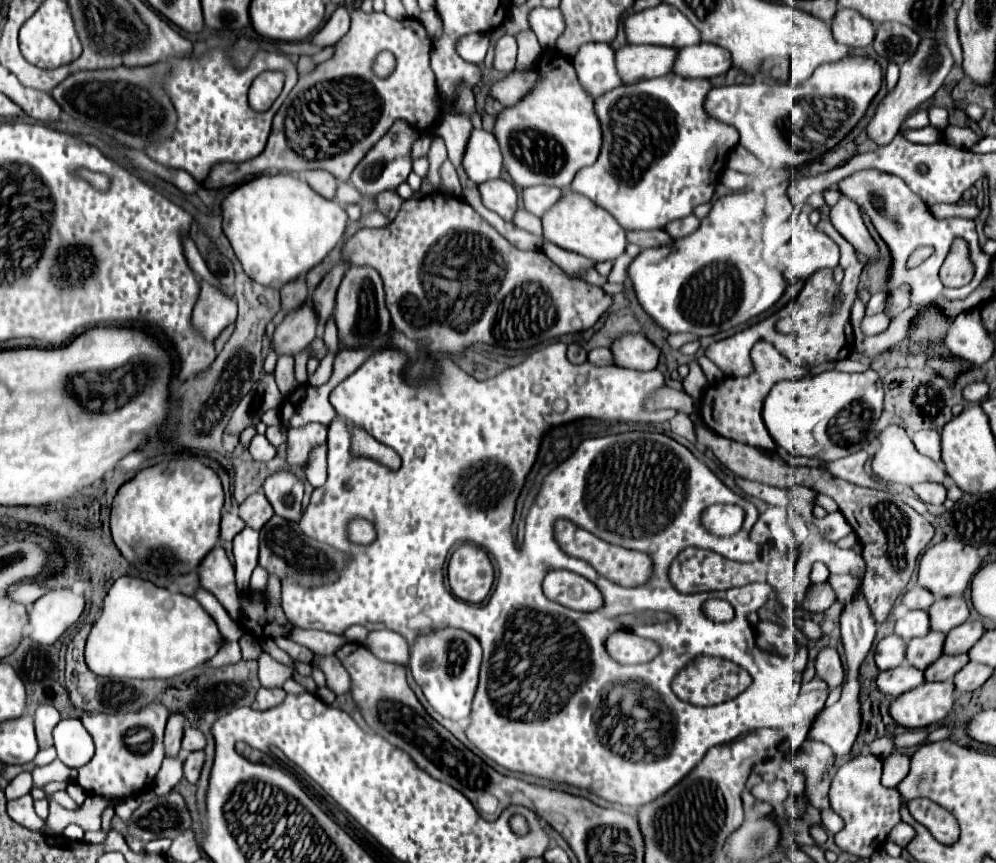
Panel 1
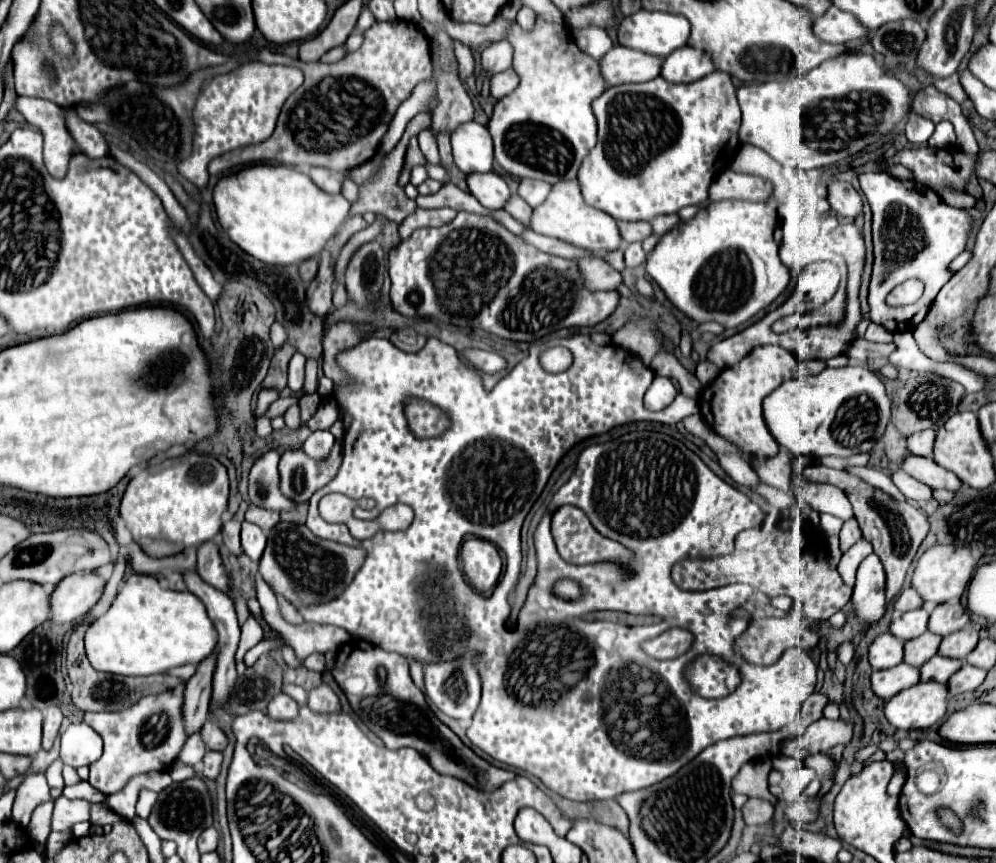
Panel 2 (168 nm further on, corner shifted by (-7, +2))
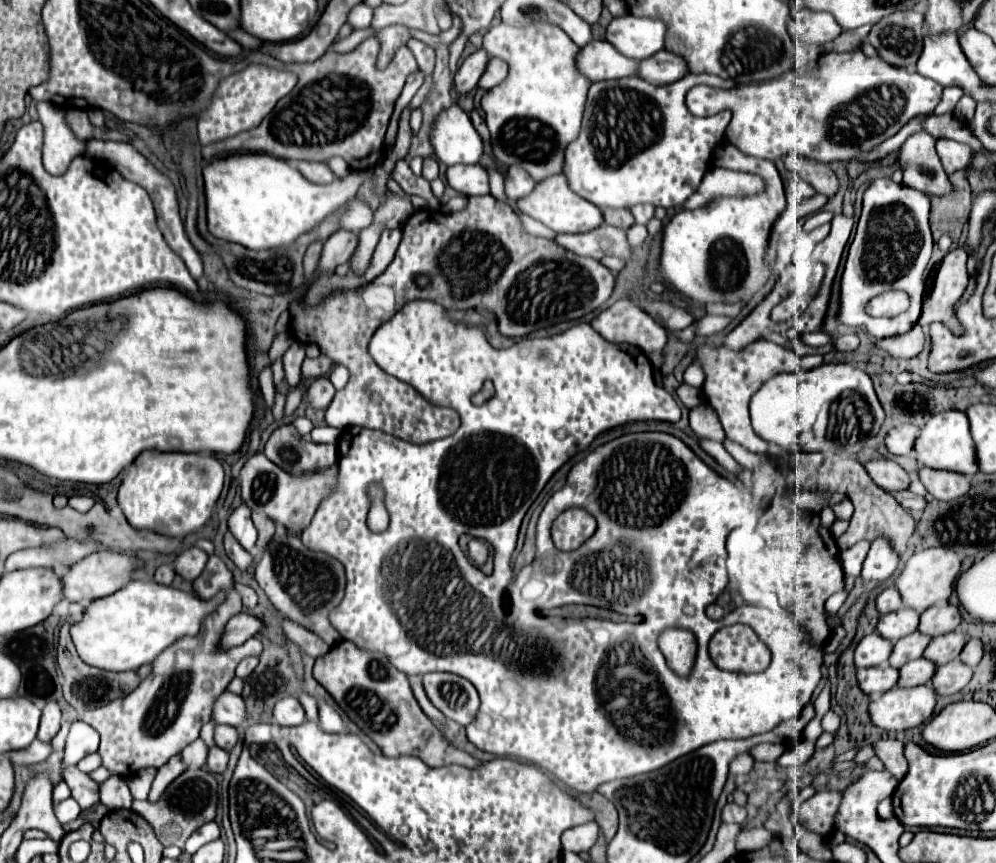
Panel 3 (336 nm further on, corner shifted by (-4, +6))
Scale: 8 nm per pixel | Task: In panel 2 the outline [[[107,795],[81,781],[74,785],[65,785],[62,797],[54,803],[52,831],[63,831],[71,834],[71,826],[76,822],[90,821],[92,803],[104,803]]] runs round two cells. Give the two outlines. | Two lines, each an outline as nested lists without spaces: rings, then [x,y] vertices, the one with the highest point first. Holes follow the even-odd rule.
[[[81,781],[74,785],[65,785],[62,797],[67,799],[84,799],[92,803],[104,803],[107,795],[89,785],[88,781]]]
[[[59,797],[54,803],[52,831],[63,831],[71,834],[70,827],[73,824],[90,821],[92,802],[84,799]]]

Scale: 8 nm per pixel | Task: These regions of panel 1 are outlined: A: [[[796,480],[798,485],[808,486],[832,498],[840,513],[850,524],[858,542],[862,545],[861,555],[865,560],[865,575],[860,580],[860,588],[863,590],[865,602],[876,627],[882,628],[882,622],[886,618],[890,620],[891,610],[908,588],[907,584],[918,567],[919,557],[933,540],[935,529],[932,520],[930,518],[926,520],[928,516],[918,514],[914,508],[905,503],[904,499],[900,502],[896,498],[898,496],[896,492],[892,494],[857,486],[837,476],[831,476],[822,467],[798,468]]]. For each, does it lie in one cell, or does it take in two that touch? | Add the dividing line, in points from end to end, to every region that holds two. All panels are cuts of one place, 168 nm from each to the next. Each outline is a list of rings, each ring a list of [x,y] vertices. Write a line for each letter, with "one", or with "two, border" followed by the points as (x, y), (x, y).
A: one

